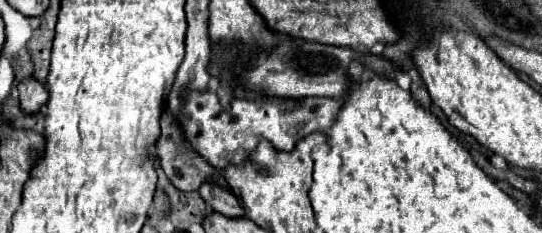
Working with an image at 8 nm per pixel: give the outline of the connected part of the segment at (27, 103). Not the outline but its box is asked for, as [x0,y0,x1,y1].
[17,80,49,114]

